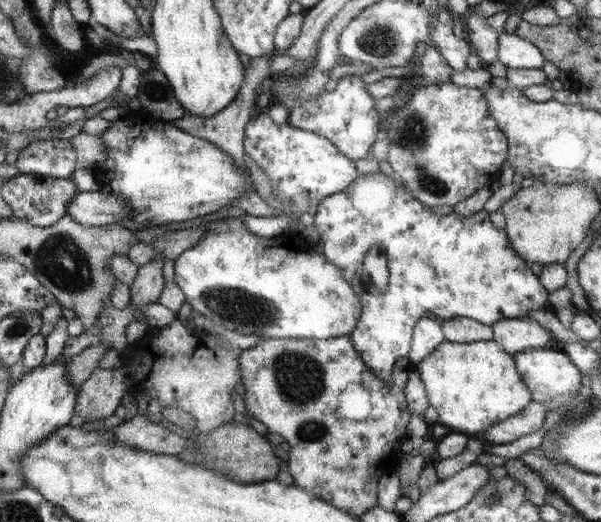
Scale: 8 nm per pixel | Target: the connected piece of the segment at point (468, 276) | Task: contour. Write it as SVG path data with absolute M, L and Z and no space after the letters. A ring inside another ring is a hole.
M382 172L376 175L362 175L360 173L359 177L354 180L346 190L326 196L326 198L323 198L321 201L320 204L316 205L318 210L316 210L313 224L318 228L320 233L320 240L318 242L324 244L322 250L323 255L342 270L342 274L346 277L346 280L350 283L350 286L361 300L362 314L360 318L358 318L356 328L349 334L350 340L352 341L354 350L361 356L365 365L373 372L374 376L383 380L385 384L391 384L391 372L395 367L396 360L409 356L413 330L415 329L416 323L422 317L428 316L428 312L434 313L443 319L466 317L477 320L479 323L492 326L495 322L502 319L529 317L528 310L548 310L549 292L542 286L539 277L534 275L534 272L530 269L530 264L524 261L512 248L508 235L503 229L496 228L493 225L493 222L490 221L490 213L486 212L484 209L478 213L474 213L474 215L470 217L458 217L454 212L442 217L434 215L432 208L426 207L426 205L420 203L417 198L414 198L414 196L410 194L410 191L408 191L404 185L401 185L400 181L396 181L392 176L384 175ZM372 248L384 250L384 254L386 254L388 284L386 284L386 290L384 290L384 292L371 288L370 277L368 277L366 270L363 268L364 258L366 258L366 254L368 254Z

